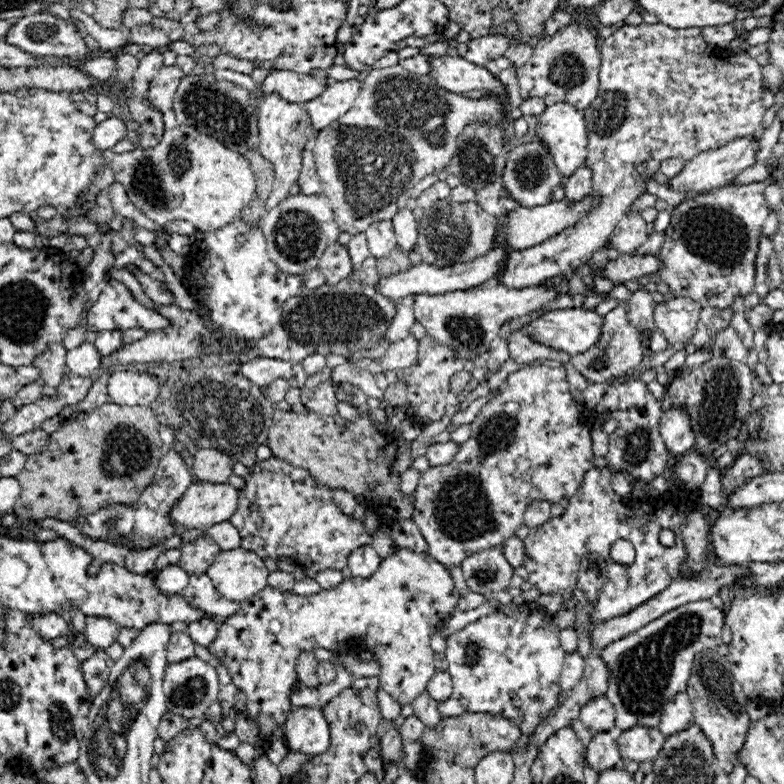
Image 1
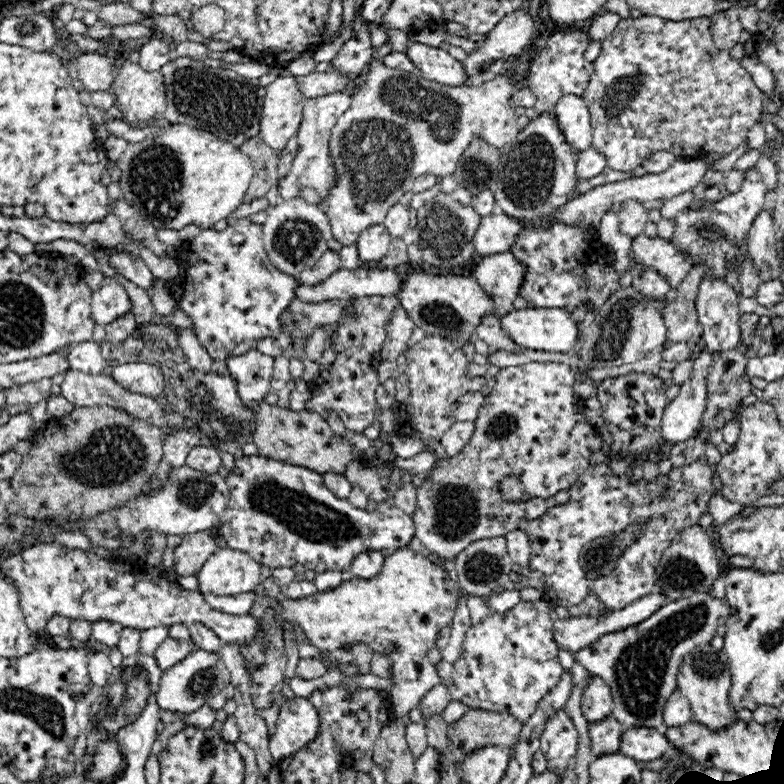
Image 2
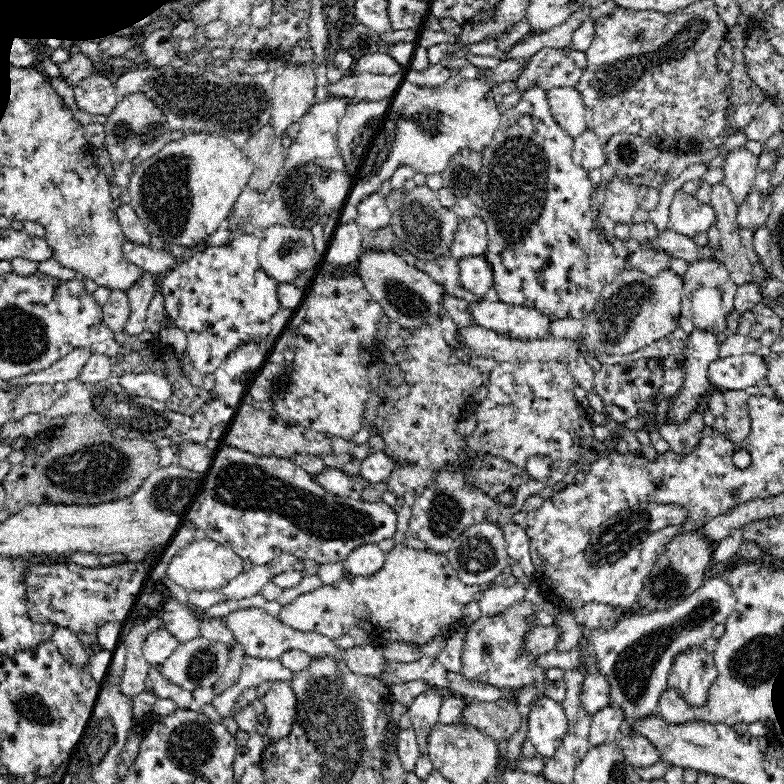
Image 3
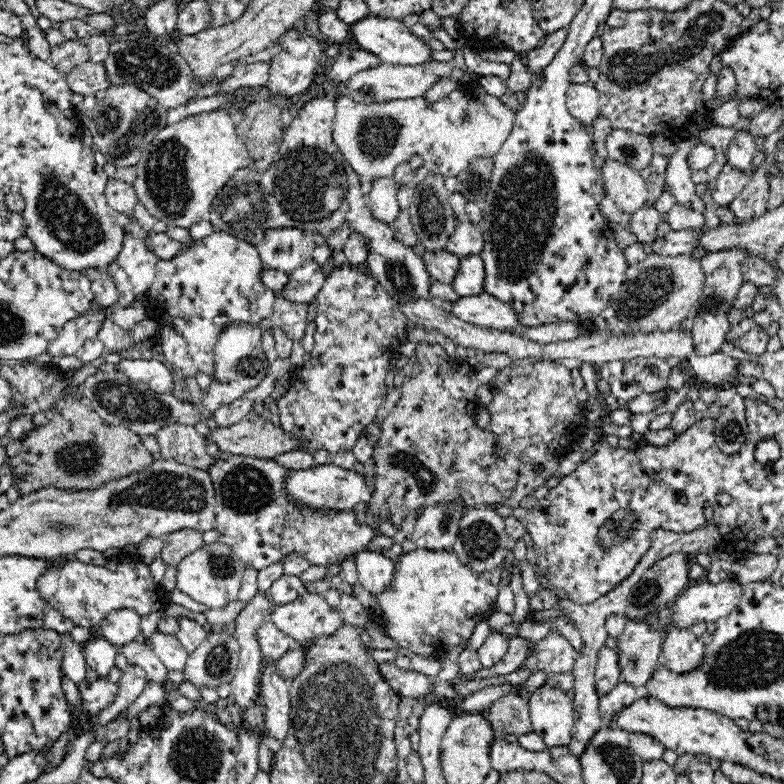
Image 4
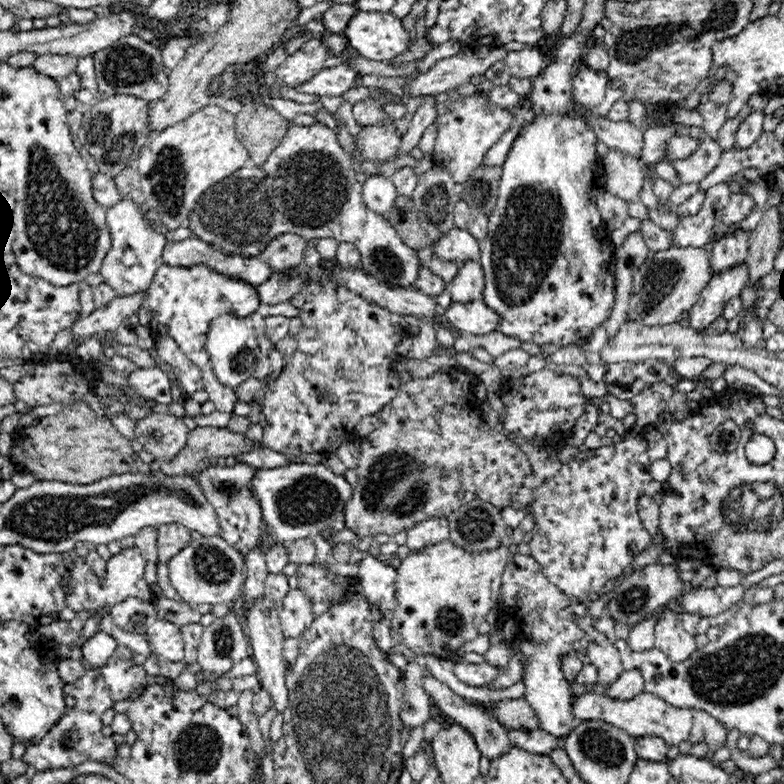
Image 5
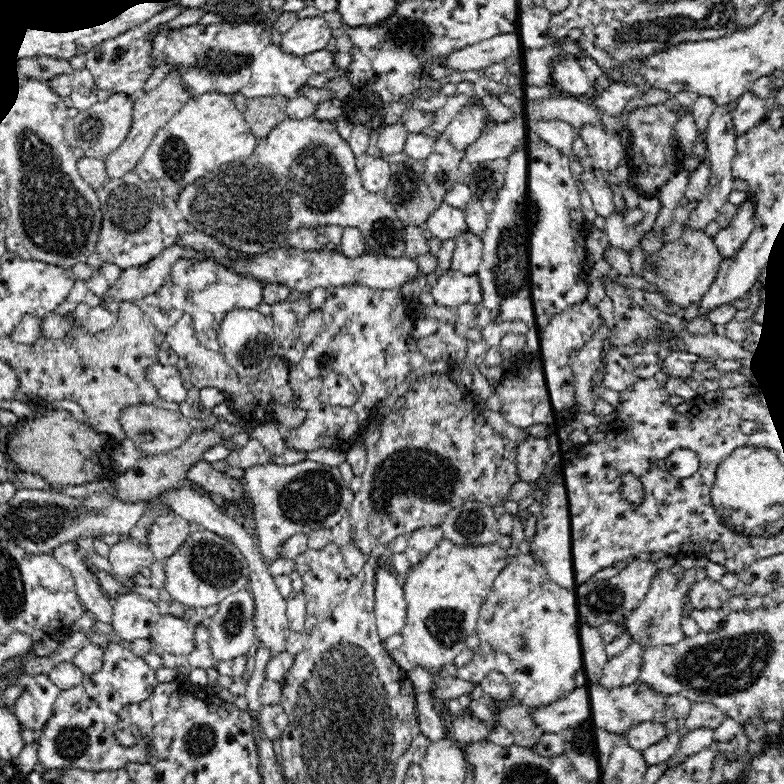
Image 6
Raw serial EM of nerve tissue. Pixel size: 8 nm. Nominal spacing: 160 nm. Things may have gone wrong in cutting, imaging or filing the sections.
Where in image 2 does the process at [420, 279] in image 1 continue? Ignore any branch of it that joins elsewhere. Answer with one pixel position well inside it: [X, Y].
[366, 281]

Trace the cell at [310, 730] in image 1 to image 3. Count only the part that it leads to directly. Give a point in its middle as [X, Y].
[280, 701]

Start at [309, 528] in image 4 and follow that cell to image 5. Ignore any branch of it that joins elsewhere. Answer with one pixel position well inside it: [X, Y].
[227, 487]

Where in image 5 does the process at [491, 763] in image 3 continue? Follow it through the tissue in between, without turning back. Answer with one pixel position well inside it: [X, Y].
[456, 756]

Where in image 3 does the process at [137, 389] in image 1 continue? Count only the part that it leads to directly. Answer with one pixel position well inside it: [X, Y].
[157, 388]

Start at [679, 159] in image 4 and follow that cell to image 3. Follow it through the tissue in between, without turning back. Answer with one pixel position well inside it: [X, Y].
[688, 215]

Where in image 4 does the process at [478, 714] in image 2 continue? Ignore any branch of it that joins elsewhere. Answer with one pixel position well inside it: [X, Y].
[511, 714]

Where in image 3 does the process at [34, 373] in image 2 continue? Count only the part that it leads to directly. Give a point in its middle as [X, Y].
[68, 368]

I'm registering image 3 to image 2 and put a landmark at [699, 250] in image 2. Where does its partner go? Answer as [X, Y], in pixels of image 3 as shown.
[689, 249]

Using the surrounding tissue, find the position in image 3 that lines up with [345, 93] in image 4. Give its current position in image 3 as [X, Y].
[351, 98]

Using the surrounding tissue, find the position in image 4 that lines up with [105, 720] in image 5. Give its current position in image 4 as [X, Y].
[100, 724]

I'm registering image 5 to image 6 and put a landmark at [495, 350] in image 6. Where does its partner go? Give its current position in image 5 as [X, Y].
[495, 367]

